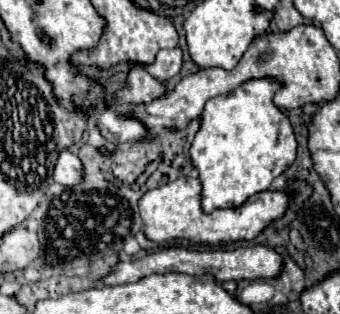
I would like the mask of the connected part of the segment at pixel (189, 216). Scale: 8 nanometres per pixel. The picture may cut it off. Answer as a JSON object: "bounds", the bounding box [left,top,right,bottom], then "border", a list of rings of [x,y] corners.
{"bounds":[140,176,288,244],"border":[[[182,176],[174,182],[148,190],[140,198],[140,216],[144,222],[144,236],[154,242],[164,242],[172,238],[186,238],[200,244],[220,244],[236,240],[252,240],[264,226],[284,214],[288,196],[284,192],[260,192],[246,200],[242,206],[232,210],[216,210],[204,214],[200,206],[200,182],[196,176]]]}

